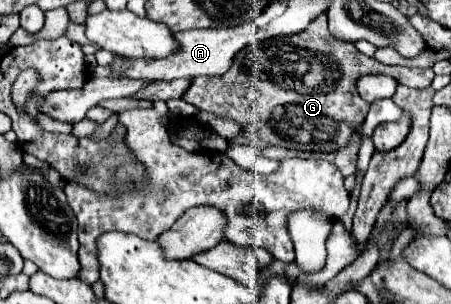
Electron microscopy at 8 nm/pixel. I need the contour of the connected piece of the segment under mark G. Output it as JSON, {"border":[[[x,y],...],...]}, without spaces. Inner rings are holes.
{"border":[[[321,16],[313,20],[301,34],[269,38],[265,42],[247,46],[237,54],[231,70],[225,72],[223,78],[193,78],[193,84],[185,92],[183,100],[219,118],[235,120],[243,132],[253,134],[269,144],[307,152],[331,152],[349,142],[349,136],[369,112],[370,104],[355,91],[357,78],[365,74],[389,75],[399,84],[417,89],[431,86],[435,76],[431,68],[389,66],[361,54],[355,44],[333,38],[327,30],[327,16]],[[229,82],[245,84],[257,92],[255,100],[241,102],[241,98],[235,98],[231,112]]]}

